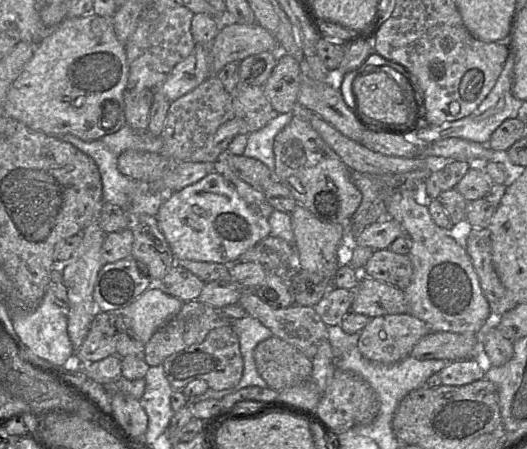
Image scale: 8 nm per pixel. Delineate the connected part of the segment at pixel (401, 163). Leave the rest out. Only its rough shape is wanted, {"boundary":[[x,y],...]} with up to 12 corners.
{"boundary":[[298,103],[307,121],[350,171],[406,173],[423,159],[371,151]]}

